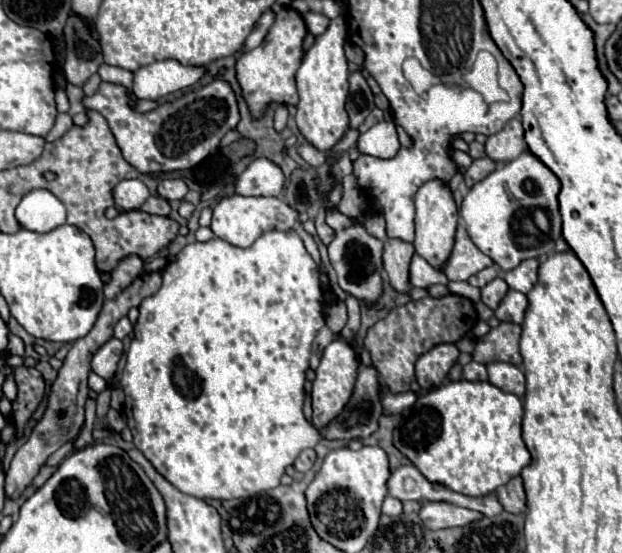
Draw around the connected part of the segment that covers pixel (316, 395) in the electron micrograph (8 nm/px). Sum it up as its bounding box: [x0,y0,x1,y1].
[311,339,357,429]

